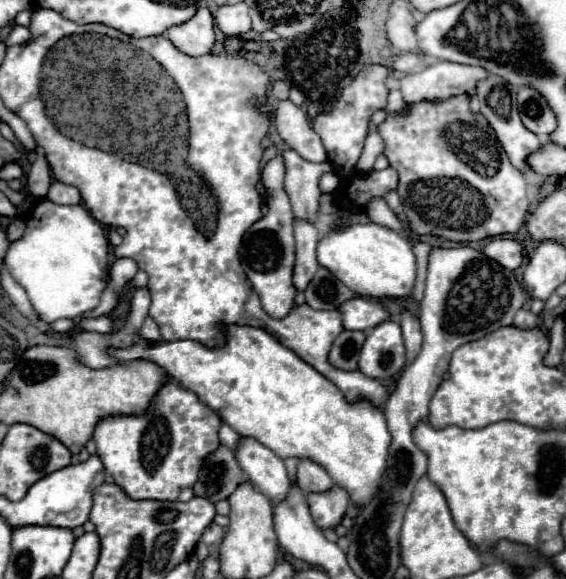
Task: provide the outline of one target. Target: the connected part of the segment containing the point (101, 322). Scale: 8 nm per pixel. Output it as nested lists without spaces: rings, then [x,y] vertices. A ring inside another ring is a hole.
[[[106,315],[96,317],[96,319],[82,319],[78,327],[84,329],[84,331],[96,331],[100,334],[109,334],[114,331],[112,319]]]

